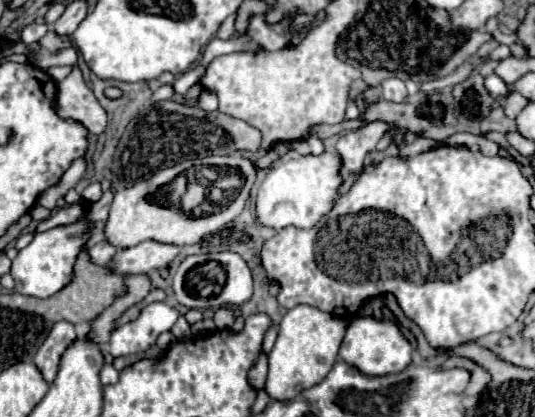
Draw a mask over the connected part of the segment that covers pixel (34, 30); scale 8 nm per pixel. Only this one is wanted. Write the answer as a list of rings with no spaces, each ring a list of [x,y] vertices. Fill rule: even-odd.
[[[28,24],[28,26],[24,26],[22,28],[22,40],[28,44],[28,46],[32,46],[32,44],[36,44],[44,34],[48,32],[48,26],[46,24]]]

